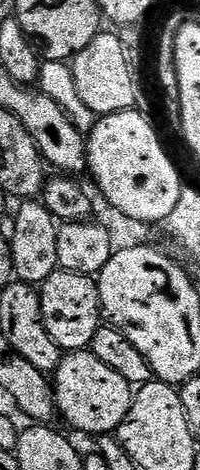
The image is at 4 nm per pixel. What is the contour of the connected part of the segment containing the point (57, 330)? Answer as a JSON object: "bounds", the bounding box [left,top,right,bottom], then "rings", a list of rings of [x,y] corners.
{"bounds":[39,270,101,352],"rings":[[[55,270],[42,283],[39,299],[45,328],[49,328],[49,336],[53,336],[60,350],[70,352],[86,350],[90,347],[93,336],[99,331],[101,325],[99,287],[92,275]]]}

